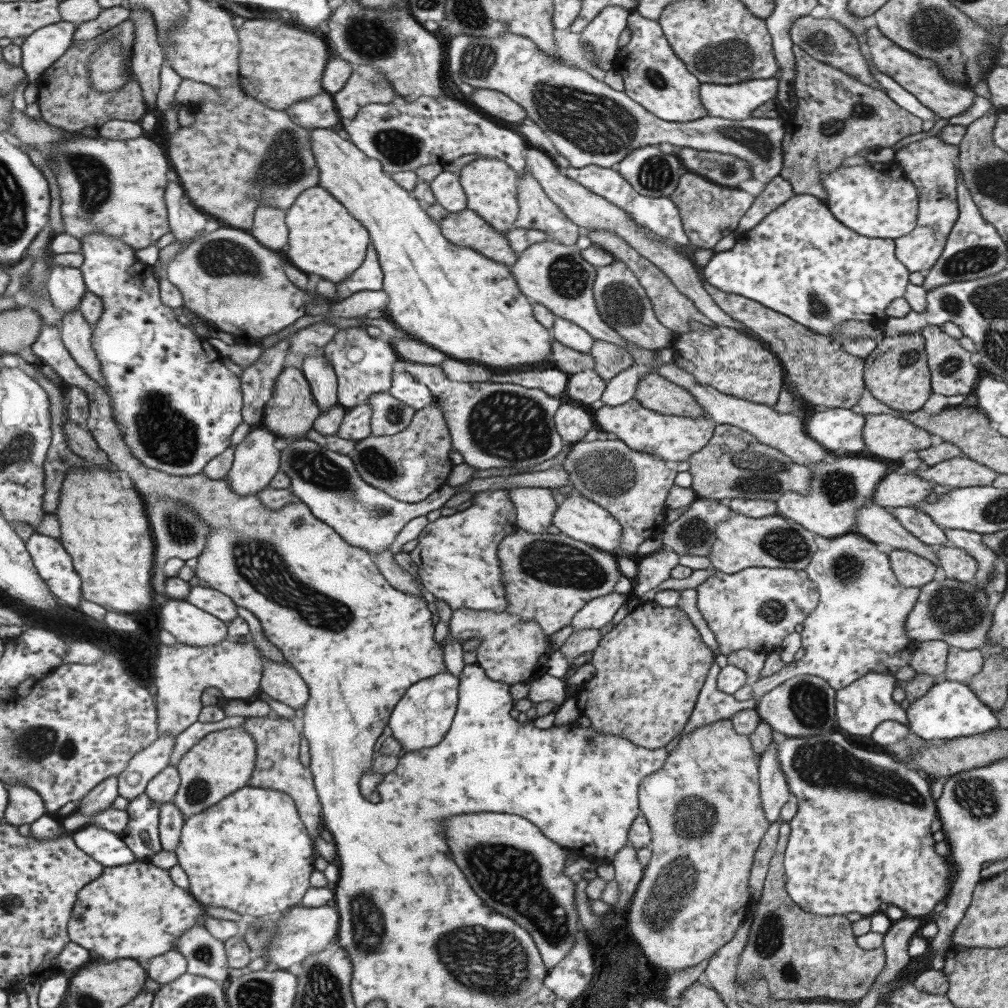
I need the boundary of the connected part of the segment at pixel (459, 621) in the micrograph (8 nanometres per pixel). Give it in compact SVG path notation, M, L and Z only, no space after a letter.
M458 608L454 610L449 631L455 639L462 639L464 645L471 643L473 639L479 639L480 644L475 649L478 654L477 664L486 670L487 676L490 676L491 680L506 682L508 685L512 685L540 677L543 674L543 666L545 666L549 655L552 653L549 639L541 632L537 622L525 622L519 619L519 615L514 615L507 611L495 612Z

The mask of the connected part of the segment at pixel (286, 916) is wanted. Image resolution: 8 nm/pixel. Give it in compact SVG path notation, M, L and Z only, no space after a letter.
M335 904L317 908L298 905L278 916L281 918L278 919L278 936L272 940L270 952L266 954L268 963L276 964L277 970L287 970L289 966L305 962L312 954L323 952L339 938L341 919L339 908Z

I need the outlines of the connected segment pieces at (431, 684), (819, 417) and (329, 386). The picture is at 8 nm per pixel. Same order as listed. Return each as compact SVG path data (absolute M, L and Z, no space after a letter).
M441 673L413 684L394 708L389 727L406 753L439 745L450 733L460 706L460 677Z
M818 408L811 416L803 419L807 436L818 442L828 453L857 454L866 450L862 439L864 416L846 408Z
M325 354L304 359L302 371L312 384L312 393L318 400L323 412L339 404L338 388L340 382L338 381L336 368Z

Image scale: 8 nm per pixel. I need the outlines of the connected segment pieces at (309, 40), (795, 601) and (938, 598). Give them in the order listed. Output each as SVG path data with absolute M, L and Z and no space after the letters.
M247 20L237 30L241 40L241 82L245 92L269 108L287 110L296 102L322 94L323 78L331 62L325 37L315 31L291 28L277 20Z
M745 568L740 572L735 574L725 574L723 572L716 571L713 575L710 575L703 581L703 583L697 585L693 588L696 592L696 607L697 610L701 613L701 616L705 620L706 626L709 628L709 631L713 634L713 637L716 642L716 647L718 652L727 656L730 652L749 649L755 652L771 652L779 648L780 642L787 637L788 634L791 634L795 631L795 626L802 624L804 618L816 607L818 601L817 589L814 587L814 584L809 580L807 573L804 570L792 570L789 568Z
M947 578L941 581L933 579L920 587L916 603L903 623L905 636L915 643L941 640L949 647L963 650L979 649L988 654L994 651L990 640L987 639L987 632L992 622L989 606L986 594L975 590L971 582L959 582Z

